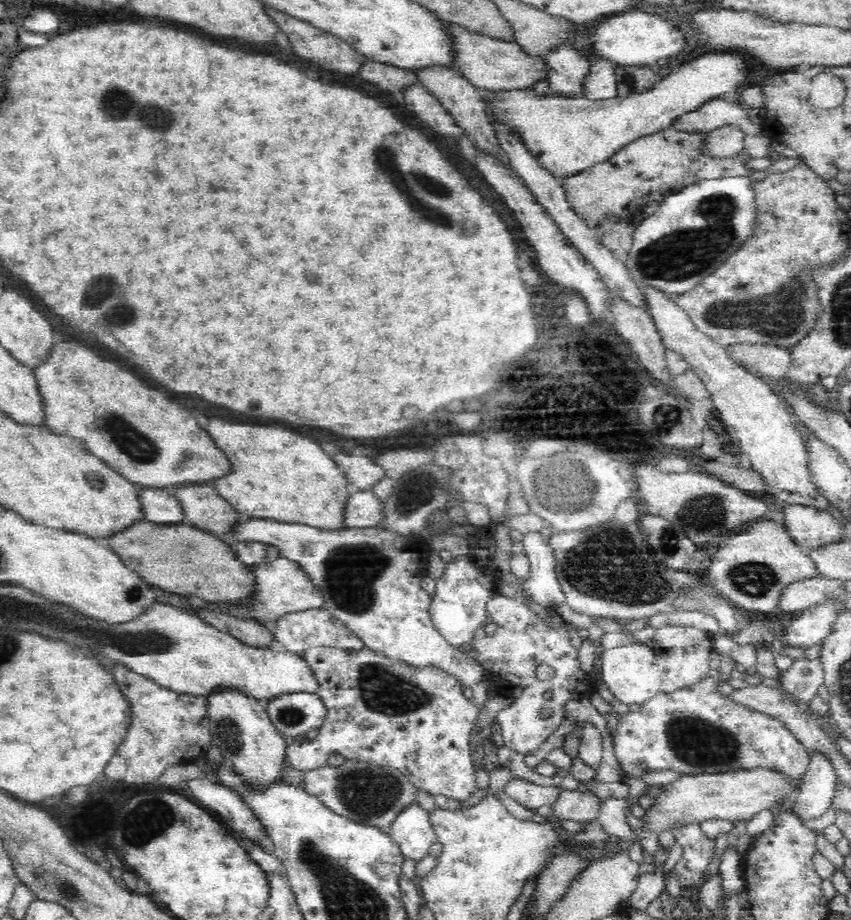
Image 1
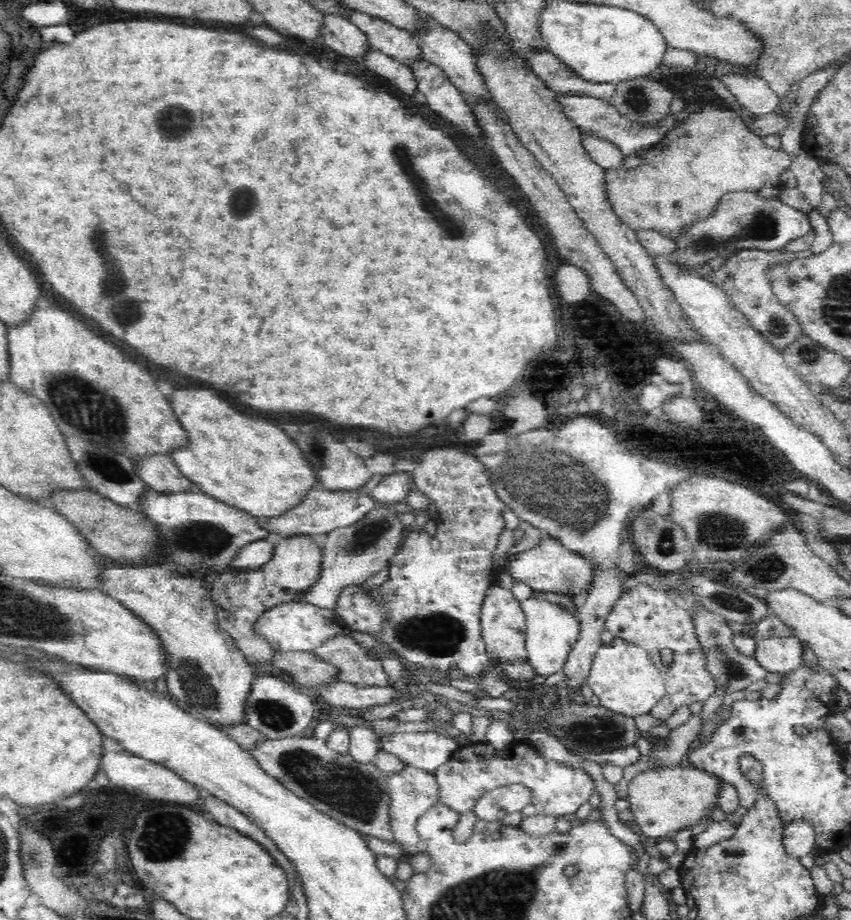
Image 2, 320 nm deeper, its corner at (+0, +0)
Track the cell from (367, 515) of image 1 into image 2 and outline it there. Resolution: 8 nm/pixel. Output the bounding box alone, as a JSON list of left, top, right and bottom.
[260,488,377,536]

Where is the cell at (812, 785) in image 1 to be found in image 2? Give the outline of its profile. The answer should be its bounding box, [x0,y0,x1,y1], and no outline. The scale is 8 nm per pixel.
[783,817,816,858]

